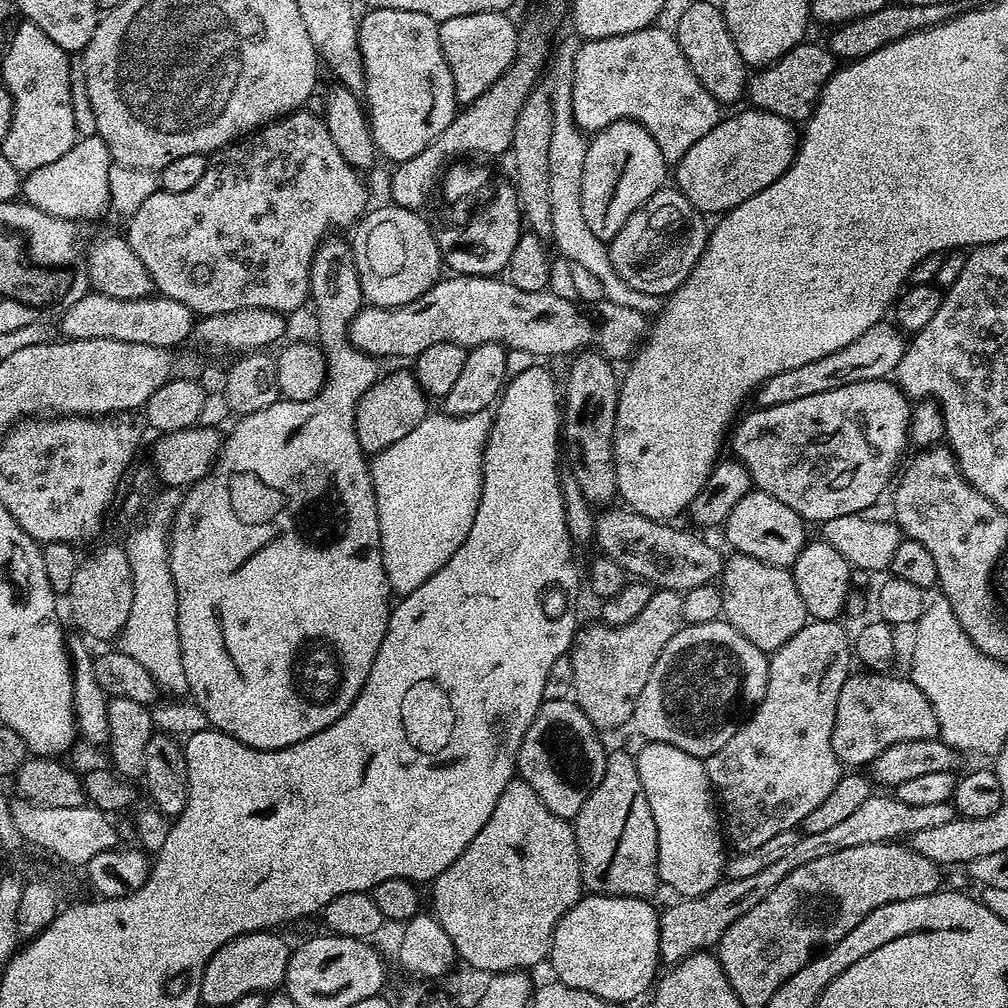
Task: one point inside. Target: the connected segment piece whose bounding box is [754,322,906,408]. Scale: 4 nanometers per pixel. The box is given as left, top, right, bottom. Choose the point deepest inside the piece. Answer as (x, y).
(874, 355)

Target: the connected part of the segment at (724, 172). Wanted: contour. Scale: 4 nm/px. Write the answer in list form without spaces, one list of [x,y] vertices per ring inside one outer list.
[[[749,107],[737,116],[725,115],[699,142],[694,142],[681,160],[674,164],[675,187],[705,214],[723,214],[736,208],[755,192],[761,192],[778,175],[772,161],[772,146],[780,119],[760,108]]]

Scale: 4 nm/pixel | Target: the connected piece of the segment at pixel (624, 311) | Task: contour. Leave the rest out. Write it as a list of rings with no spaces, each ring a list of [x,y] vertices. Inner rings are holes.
[[[452,274],[449,277],[449,280],[437,280],[426,294],[414,298],[414,302],[406,306],[362,307],[348,327],[348,344],[377,358],[415,358],[438,342],[454,342],[466,350],[479,344],[496,343],[508,350],[526,350],[534,358],[568,358],[591,350],[619,362],[627,361],[637,351],[646,332],[645,313],[630,310],[630,306],[618,306],[618,302],[605,299],[577,302],[572,298],[567,300],[553,290],[518,290],[518,286],[496,276]]]

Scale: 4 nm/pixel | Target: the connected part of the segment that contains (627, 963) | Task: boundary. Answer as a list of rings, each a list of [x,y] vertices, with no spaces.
[[[581,895],[580,901],[558,922],[552,935],[550,965],[556,971],[555,979],[603,1000],[612,1000],[618,1006],[624,1006],[627,1000],[638,999],[644,991],[647,993],[658,976],[656,964],[661,963],[660,912],[652,902],[643,896]]]

